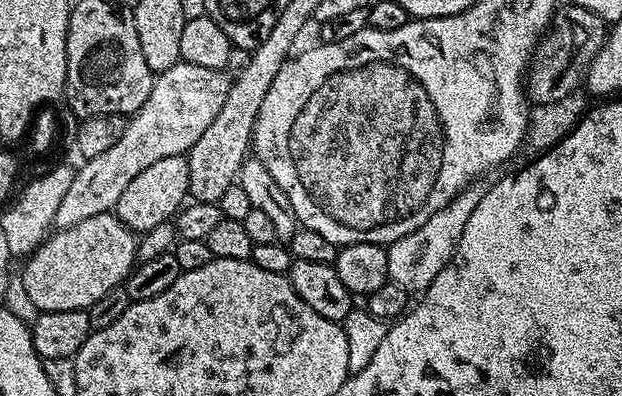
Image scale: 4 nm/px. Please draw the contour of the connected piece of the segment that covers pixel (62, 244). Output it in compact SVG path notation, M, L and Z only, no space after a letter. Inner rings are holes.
M112 212L94 214L76 226L53 231L34 252L27 257L28 265L24 268L24 292L30 303L40 312L54 310L86 310L106 290L121 287L127 280L129 272L137 263L136 242L138 236L131 228L125 226Z

